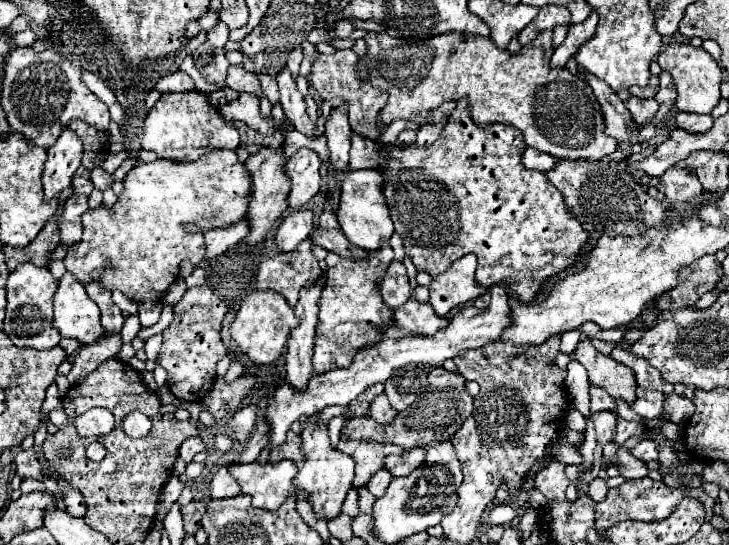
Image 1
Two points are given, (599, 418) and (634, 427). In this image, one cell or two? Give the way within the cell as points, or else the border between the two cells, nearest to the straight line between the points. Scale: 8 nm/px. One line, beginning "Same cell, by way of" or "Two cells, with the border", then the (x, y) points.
Two cells, with the border (613, 441), (613, 438), (615, 438), (616, 421), (618, 417)

